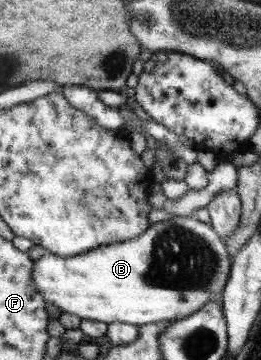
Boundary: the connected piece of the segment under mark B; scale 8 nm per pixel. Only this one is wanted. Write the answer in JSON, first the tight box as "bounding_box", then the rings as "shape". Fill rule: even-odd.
{"bounding_box":[31,215,233,327],"shape":[[[173,215],[173,217],[169,217],[167,220],[153,223],[147,231],[143,232],[135,240],[125,240],[125,242],[95,248],[94,251],[85,252],[79,256],[59,257],[47,253],[42,258],[39,258],[39,260],[35,260],[34,271],[31,272],[31,275],[33,275],[33,283],[35,283],[38,291],[42,293],[43,299],[47,302],[52,302],[63,313],[77,315],[80,319],[98,320],[105,324],[125,323],[139,327],[143,326],[143,324],[161,322],[161,320],[176,320],[191,316],[194,312],[199,311],[199,308],[214,301],[215,294],[222,293],[223,288],[226,287],[226,283],[229,282],[231,267],[233,266],[233,261],[230,259],[231,254],[229,253],[229,249],[211,225],[195,219],[194,216],[182,217]]]}

